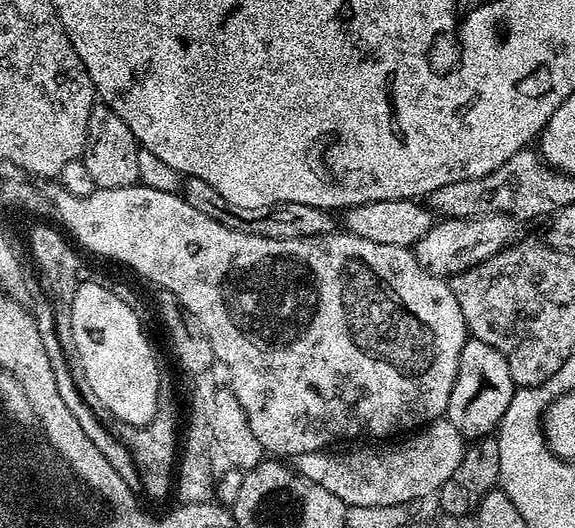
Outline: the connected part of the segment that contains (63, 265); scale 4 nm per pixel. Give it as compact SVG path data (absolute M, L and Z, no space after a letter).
M47 222L34 223L37 225L30 230L29 250L34 262L39 265L42 280L47 283L46 293L52 298L54 320L58 327L61 346L65 349L65 360L69 365L72 387L78 395L79 393L81 394L86 406L91 410L96 419L95 422L102 427L107 423L107 420L112 420L114 416L105 410L102 403L98 401L97 396L93 394L93 388L81 370L80 356L76 352L76 343L73 342L70 302L72 295L81 283L81 275L79 276L79 258L75 254L76 249L72 246L72 243L58 227L55 227L55 229L43 223Z

